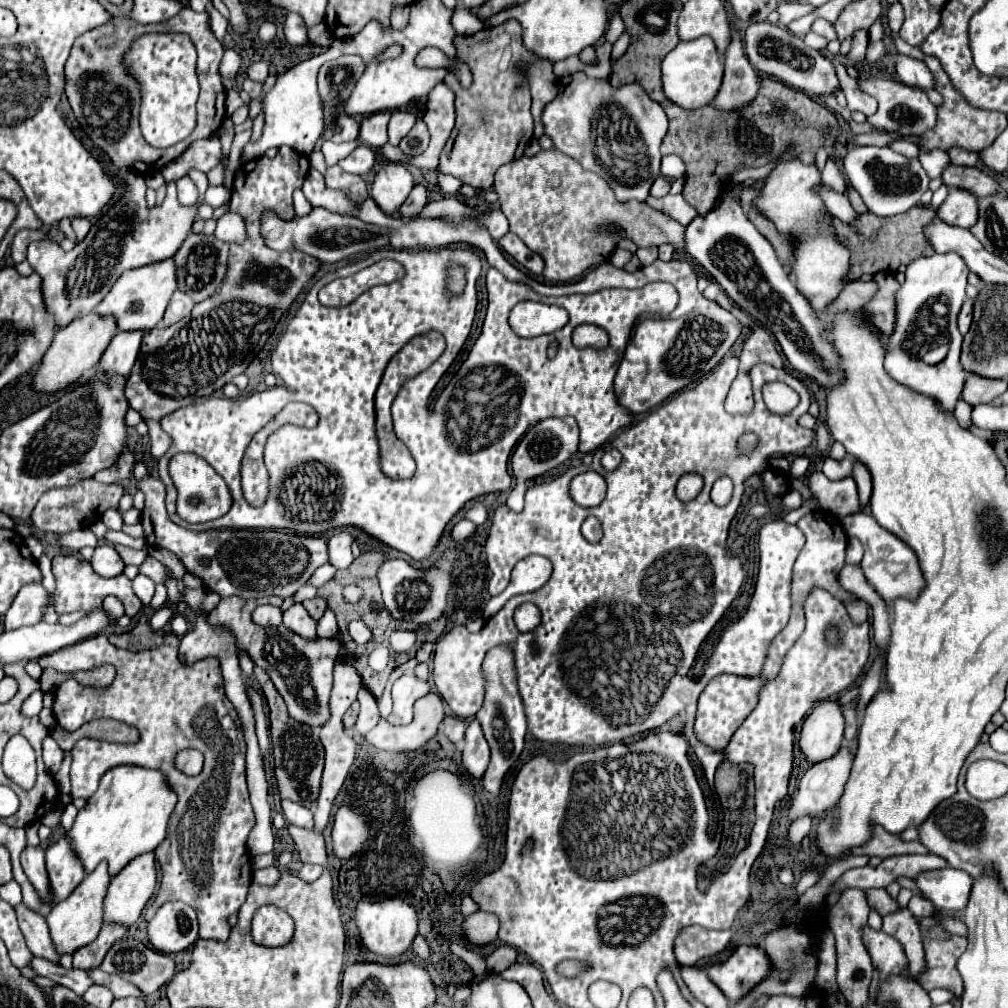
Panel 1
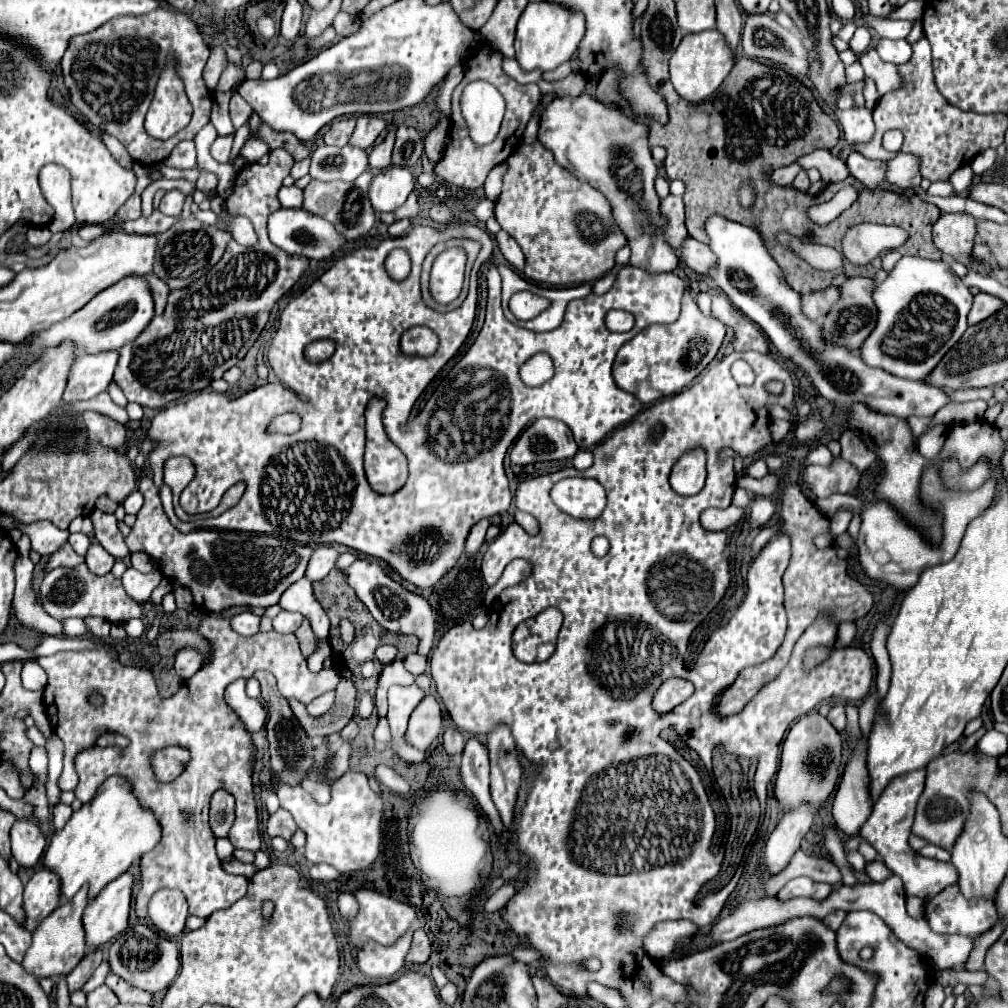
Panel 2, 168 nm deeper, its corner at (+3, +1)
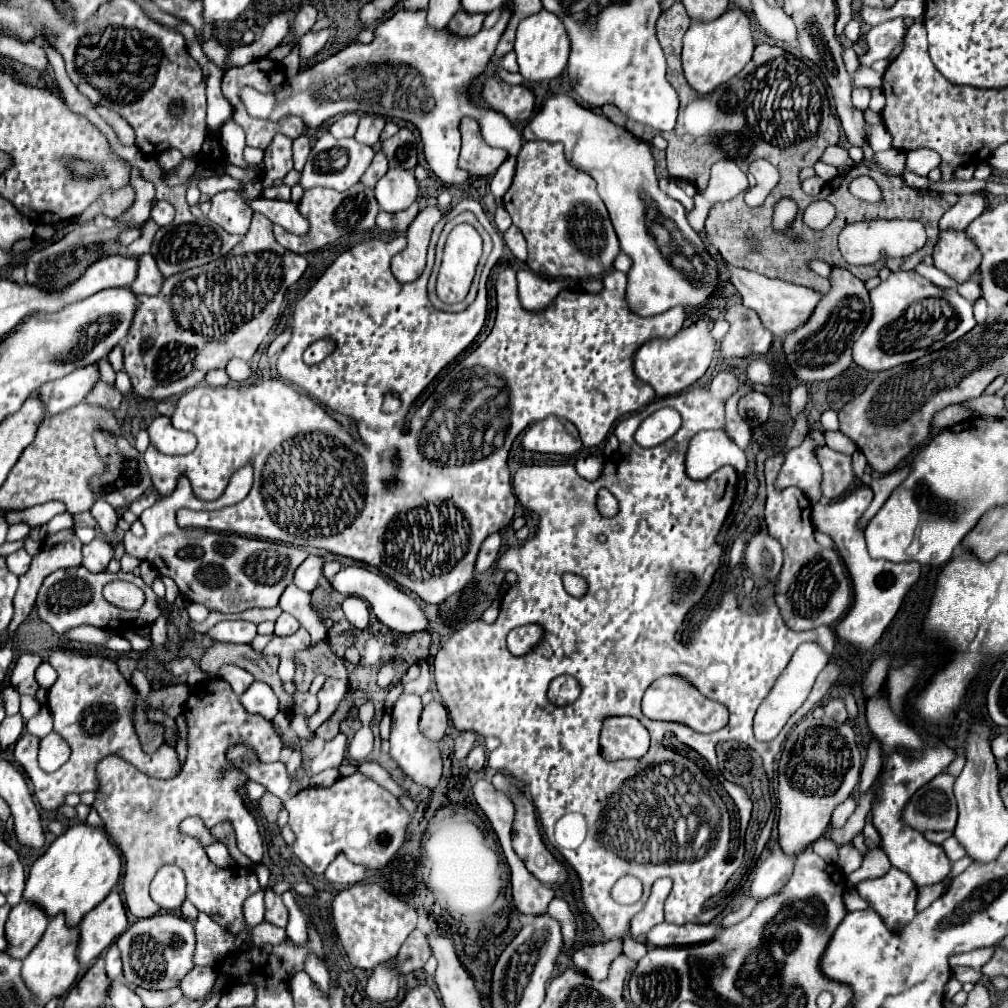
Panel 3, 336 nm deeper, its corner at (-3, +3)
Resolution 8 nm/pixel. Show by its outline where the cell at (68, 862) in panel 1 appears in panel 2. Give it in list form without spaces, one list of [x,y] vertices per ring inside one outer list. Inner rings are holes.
[[[37,869],[35,875],[27,881],[23,893],[25,923],[19,923],[27,931],[35,931],[39,923],[61,903],[57,877],[47,869]]]

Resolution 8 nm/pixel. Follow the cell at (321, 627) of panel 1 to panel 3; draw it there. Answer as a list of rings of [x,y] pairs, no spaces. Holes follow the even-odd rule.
[[[291,583],[283,597],[279,599],[279,605],[283,611],[291,613],[309,633],[311,633],[311,641],[317,643],[321,639],[327,637],[327,631],[331,629],[333,621],[331,619],[323,619],[317,609],[311,605],[311,593],[299,589],[295,583]]]

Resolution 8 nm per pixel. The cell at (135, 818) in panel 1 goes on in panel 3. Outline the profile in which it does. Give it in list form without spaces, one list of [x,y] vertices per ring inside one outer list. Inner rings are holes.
[[[75,823],[33,863],[27,879],[25,899],[41,905],[49,917],[55,917],[61,911],[67,917],[67,925],[77,925],[83,915],[97,907],[117,885],[121,869],[121,851],[111,841],[107,827]]]

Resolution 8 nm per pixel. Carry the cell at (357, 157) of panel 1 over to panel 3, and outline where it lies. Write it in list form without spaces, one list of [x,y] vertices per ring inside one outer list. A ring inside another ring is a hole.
[[[325,133],[323,137],[317,139],[315,147],[311,149],[305,169],[301,171],[299,185],[303,185],[305,189],[319,185],[319,187],[331,187],[337,191],[345,191],[351,185],[359,183],[359,179],[363,177],[365,169],[369,167],[373,155],[375,155],[375,151],[371,147],[367,147],[355,139],[333,139],[329,133]]]

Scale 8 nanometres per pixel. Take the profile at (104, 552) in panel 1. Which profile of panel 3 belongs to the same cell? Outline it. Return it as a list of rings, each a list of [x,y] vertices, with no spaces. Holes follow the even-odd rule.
[[[95,537],[89,545],[83,547],[83,565],[91,571],[105,571],[111,559],[113,547],[103,537]]]

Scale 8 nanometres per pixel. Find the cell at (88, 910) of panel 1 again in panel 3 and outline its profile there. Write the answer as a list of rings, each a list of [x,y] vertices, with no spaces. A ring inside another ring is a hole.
[[[63,913],[51,917],[41,941],[23,959],[23,979],[31,989],[35,1001],[39,1001],[39,1005],[45,1005],[51,997],[61,997],[77,981],[81,969],[77,949],[79,949],[79,925],[69,927],[65,923]]]

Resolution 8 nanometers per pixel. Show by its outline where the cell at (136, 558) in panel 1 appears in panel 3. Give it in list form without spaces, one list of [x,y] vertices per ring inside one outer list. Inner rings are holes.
[[[97,499],[95,505],[91,507],[91,515],[95,517],[95,521],[99,523],[99,529],[103,535],[109,535],[115,531],[115,525],[119,521],[119,513],[117,509],[113,509],[107,501],[103,499]]]

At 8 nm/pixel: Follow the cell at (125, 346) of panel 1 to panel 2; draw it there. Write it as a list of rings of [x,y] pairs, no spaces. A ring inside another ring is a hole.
[[[103,351],[97,355],[83,355],[73,361],[69,371],[69,381],[63,393],[63,401],[91,399],[105,391],[113,381],[113,371],[117,365],[117,351]]]

